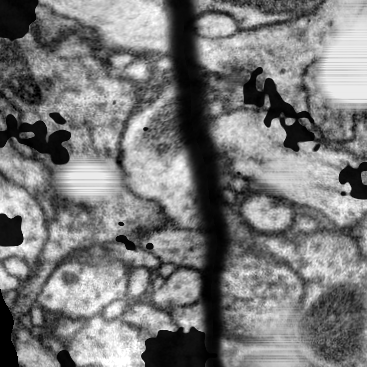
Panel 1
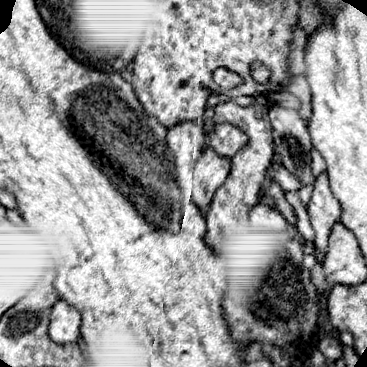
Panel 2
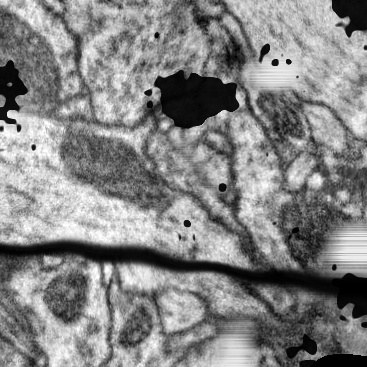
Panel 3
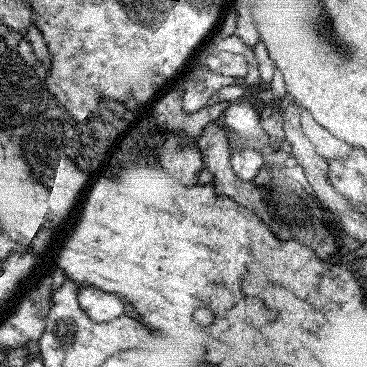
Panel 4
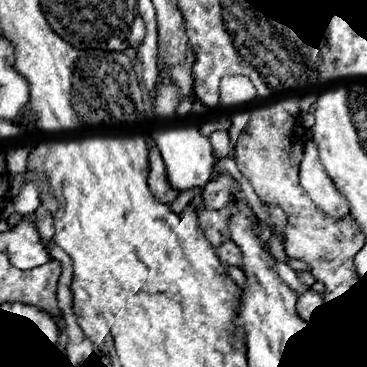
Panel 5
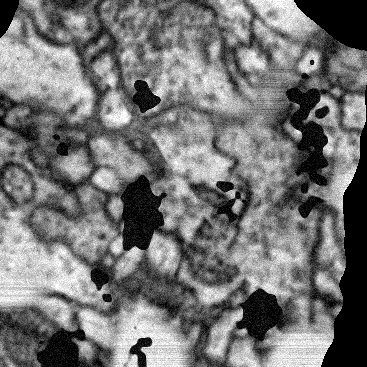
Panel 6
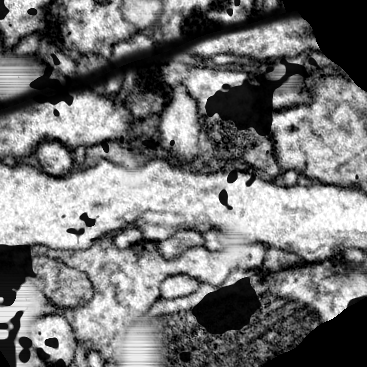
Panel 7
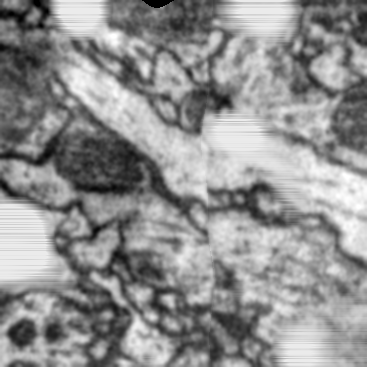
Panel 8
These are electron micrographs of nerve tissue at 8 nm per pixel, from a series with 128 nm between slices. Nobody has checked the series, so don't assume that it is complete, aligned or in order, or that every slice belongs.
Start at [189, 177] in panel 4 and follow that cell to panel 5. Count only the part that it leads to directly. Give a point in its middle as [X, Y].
[156, 182]

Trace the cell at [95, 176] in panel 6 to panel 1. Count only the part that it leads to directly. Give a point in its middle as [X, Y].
[168, 137]

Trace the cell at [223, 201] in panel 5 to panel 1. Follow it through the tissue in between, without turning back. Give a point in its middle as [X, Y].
[271, 216]

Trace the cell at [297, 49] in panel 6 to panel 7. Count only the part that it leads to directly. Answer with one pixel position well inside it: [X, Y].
[142, 12]

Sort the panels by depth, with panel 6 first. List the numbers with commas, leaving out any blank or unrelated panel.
6, 1, 7, 8, 5, 4, 2, 3

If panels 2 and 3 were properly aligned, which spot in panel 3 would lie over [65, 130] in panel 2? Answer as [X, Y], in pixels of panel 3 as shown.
[59, 181]

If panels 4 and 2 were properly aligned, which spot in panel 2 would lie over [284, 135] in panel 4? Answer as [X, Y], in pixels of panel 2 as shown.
[306, 223]

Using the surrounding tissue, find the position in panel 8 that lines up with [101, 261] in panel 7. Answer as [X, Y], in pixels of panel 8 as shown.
[256, 102]

